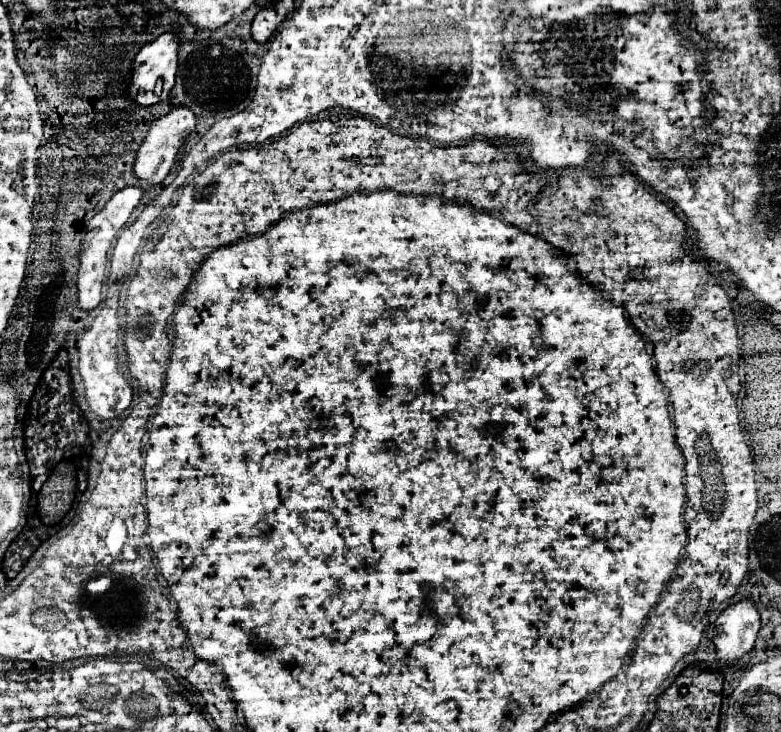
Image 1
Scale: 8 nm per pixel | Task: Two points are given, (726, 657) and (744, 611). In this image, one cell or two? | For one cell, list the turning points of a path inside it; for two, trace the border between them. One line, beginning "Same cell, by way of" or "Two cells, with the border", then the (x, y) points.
Same cell, by way of (734, 632)

